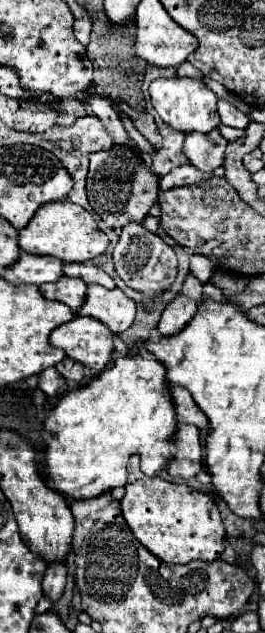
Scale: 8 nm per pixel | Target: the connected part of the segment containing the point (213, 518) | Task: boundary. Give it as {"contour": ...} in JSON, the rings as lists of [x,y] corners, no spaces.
{"contour":[[[135,455],[129,459],[127,471],[129,477],[125,485],[125,495],[121,499],[121,511],[141,545],[145,545],[155,557],[165,563],[219,559],[219,555],[223,553],[225,527],[221,523],[217,505],[207,493],[193,491],[185,483],[169,483],[161,477],[145,477]]]}

